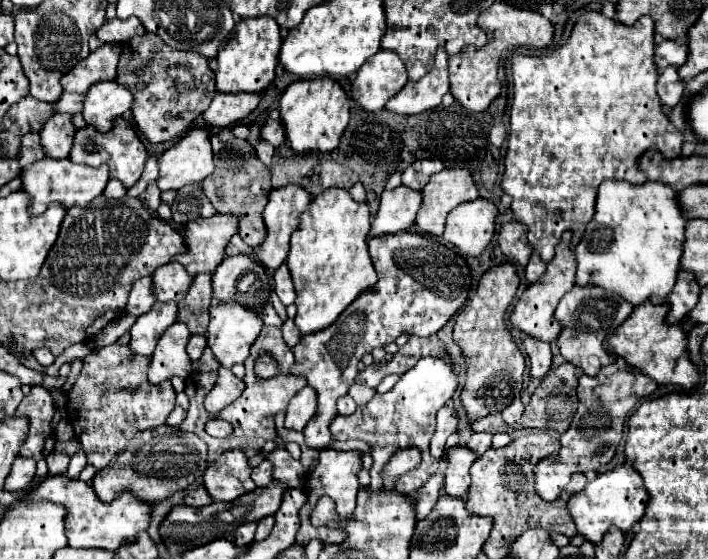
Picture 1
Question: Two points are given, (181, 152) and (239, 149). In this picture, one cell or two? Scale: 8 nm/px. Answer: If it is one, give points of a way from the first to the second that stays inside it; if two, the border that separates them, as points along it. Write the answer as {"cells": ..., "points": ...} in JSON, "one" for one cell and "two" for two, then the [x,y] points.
{"cells":"two","points":[[202,183],[203,180],[207,178],[207,176],[210,176],[213,173],[214,170],[214,154],[213,147],[210,141],[211,132]]}

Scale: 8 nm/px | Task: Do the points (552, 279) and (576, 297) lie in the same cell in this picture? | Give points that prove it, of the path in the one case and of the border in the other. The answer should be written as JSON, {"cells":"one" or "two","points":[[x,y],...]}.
{"cells":"two","points":[[556,340],[563,329],[563,323],[554,319],[555,310],[561,298],[576,283]]}

